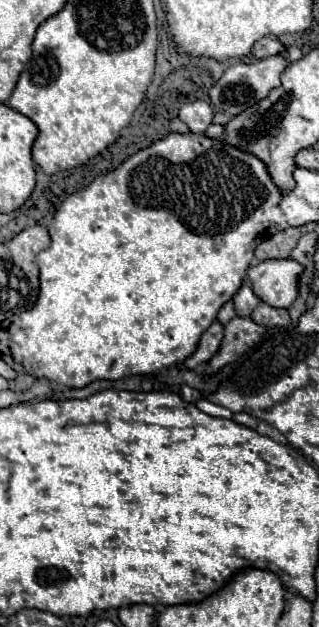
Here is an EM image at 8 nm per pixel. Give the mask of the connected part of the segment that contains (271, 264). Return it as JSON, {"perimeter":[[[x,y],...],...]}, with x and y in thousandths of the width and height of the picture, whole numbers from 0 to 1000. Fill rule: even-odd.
{"perimeter":[[[843,413],[774,429],[781,458],[850,490],[900,493],[931,474],[931,442],[950,426],[912,413]]]}

